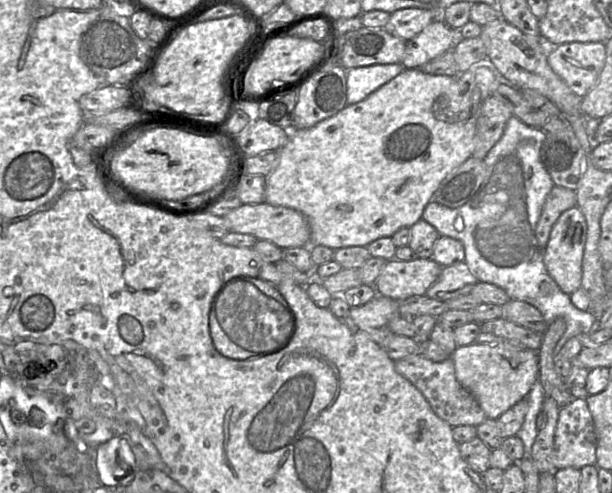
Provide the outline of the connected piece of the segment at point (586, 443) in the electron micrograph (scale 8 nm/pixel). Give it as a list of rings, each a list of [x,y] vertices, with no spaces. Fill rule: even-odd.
[[[576,398],[560,408],[554,436],[554,470],[596,465],[596,433],[586,399]]]

